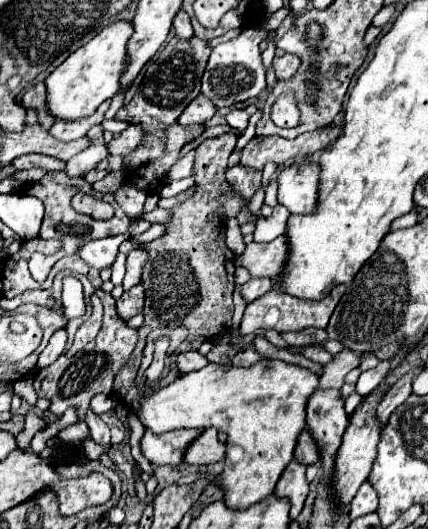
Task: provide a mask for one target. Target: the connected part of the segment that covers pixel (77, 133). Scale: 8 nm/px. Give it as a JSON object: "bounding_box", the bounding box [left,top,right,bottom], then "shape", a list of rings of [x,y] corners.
{"bounding_box":[50,101,110,141],"shape":[[[104,101],[94,115],[90,117],[80,117],[78,121],[56,121],[50,129],[50,133],[62,141],[72,141],[72,139],[80,139],[84,137],[94,125],[102,123],[104,121],[104,113],[108,111],[110,107],[110,101]]]}

